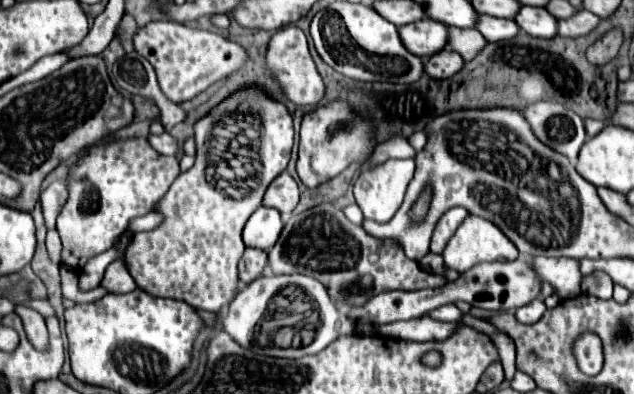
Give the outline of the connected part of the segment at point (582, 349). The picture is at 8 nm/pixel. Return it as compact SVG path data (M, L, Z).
M584 332L582 336L578 336L578 340L574 340L572 344L572 352L578 362L578 368L584 374L594 376L602 370L602 362L604 362L602 342L594 332Z

